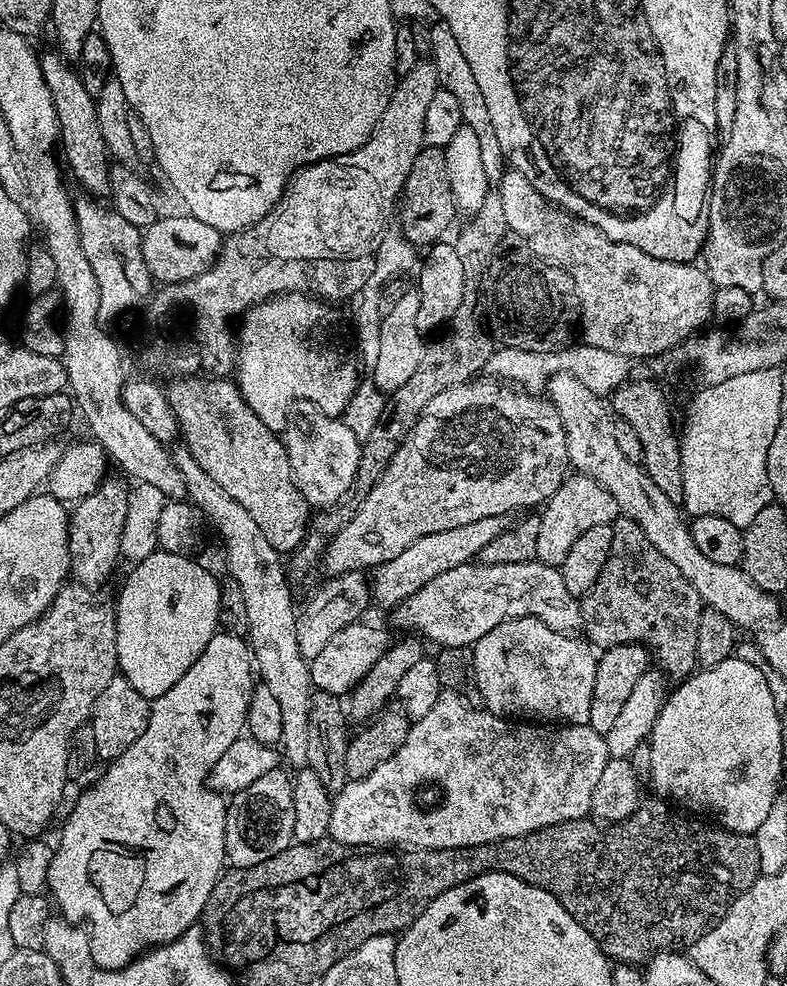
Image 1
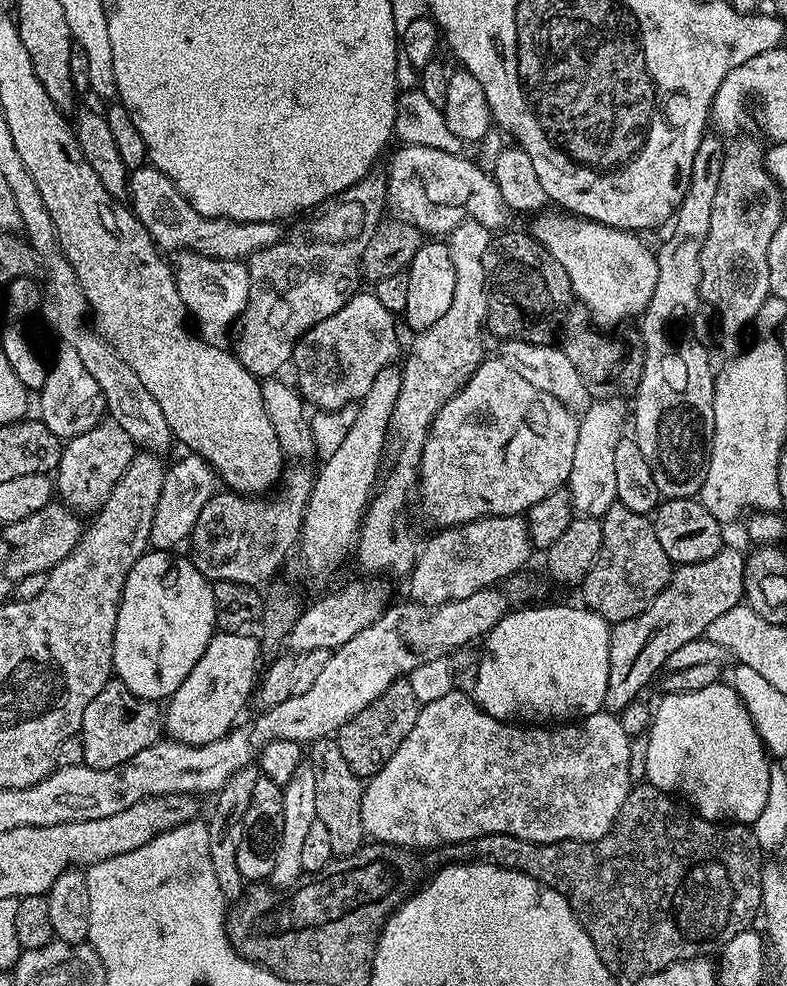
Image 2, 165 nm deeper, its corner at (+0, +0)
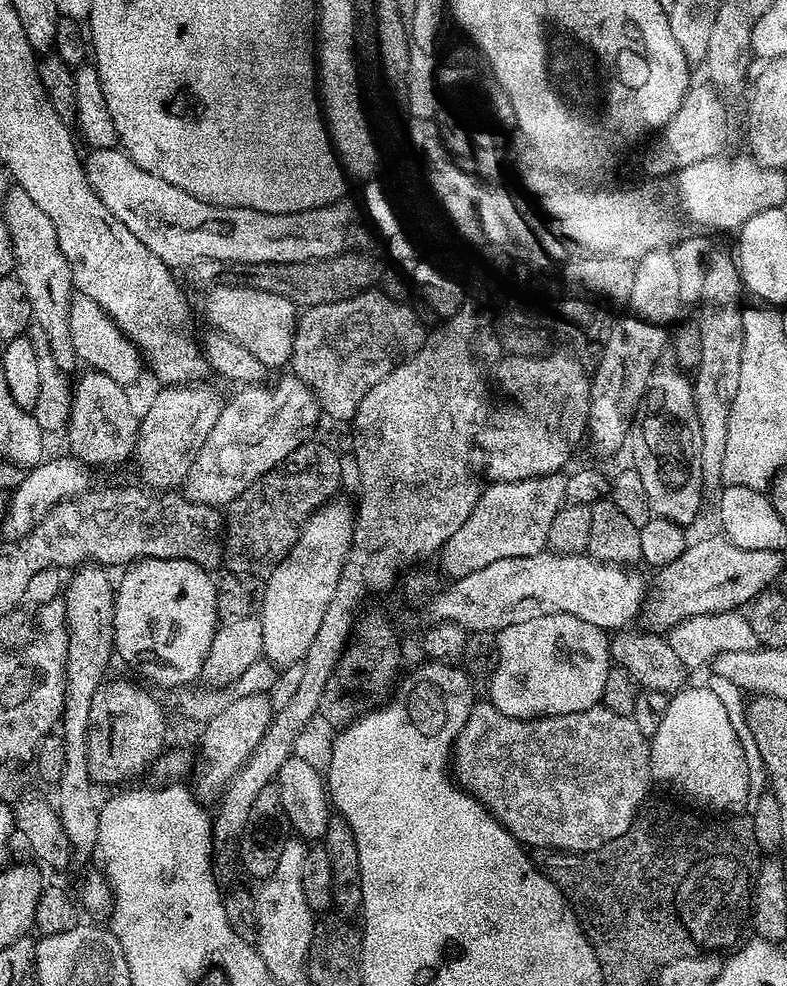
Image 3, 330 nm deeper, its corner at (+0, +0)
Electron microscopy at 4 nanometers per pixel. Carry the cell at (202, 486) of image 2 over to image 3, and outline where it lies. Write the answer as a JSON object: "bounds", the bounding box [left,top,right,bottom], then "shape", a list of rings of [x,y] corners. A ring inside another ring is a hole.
{"bounds":[182,374,322,508],"shape":[[[286,374],[286,376],[282,377],[277,384],[271,384],[272,383],[269,383],[267,386],[265,386],[263,383],[259,383],[251,386],[241,387],[238,390],[240,392],[236,393],[233,397],[230,396],[225,401],[222,413],[218,416],[218,421],[214,422],[214,427],[212,430],[210,430],[210,435],[207,436],[206,442],[202,442],[202,450],[198,450],[198,456],[194,458],[194,466],[190,466],[188,476],[183,482],[182,492],[183,495],[187,496],[189,500],[193,500],[199,504],[207,504],[209,508],[226,508],[228,504],[234,500],[234,498],[238,497],[239,494],[242,494],[243,490],[248,489],[249,486],[258,479],[258,477],[264,476],[269,472],[270,469],[273,469],[274,466],[280,465],[290,453],[293,453],[294,450],[298,448],[298,446],[309,441],[310,437],[308,436],[315,428],[318,422],[318,416],[321,417],[322,414],[315,394],[307,387],[307,385],[303,383],[303,381],[299,379],[299,377],[293,374]]]}

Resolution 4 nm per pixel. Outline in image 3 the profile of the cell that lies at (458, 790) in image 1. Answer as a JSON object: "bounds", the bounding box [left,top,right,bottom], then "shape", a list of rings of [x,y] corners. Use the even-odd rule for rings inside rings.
{"bounds":[454,702,654,854],"shape":[[[476,702],[473,703],[470,718],[454,745],[454,780],[464,791],[472,793],[515,840],[519,840],[521,844],[529,849],[544,848],[540,850],[587,854],[596,851],[611,840],[616,840],[622,834],[626,834],[630,830],[633,820],[636,819],[637,812],[649,799],[648,787],[654,783],[652,767],[648,761],[649,751],[649,737],[641,732],[631,716],[619,716],[603,706],[582,710],[578,714],[541,716],[539,720],[519,720],[502,714],[490,702],[484,702],[484,704]]]}

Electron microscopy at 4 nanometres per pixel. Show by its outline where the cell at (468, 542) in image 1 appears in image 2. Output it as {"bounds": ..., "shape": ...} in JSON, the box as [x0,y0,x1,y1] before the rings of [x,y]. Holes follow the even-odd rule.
{"bounds":[286,580,389,652],"shape":[[[352,580],[341,586],[337,592],[328,592],[321,600],[305,607],[300,617],[294,622],[286,644],[296,652],[320,652],[323,648],[335,650],[350,642],[354,634],[366,630],[373,624],[385,608],[389,607],[388,588],[384,584],[363,584],[360,580]]]}

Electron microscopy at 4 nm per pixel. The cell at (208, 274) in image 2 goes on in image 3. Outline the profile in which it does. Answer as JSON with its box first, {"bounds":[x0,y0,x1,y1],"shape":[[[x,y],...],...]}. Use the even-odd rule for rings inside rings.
{"bounds":[208,283,298,370],"shape":[[[221,283],[208,296],[208,320],[217,332],[230,334],[258,362],[262,362],[269,370],[285,367],[291,358],[291,346],[294,344],[298,309],[290,298],[282,298],[278,294],[263,292],[257,288],[245,288],[243,283]]]}

